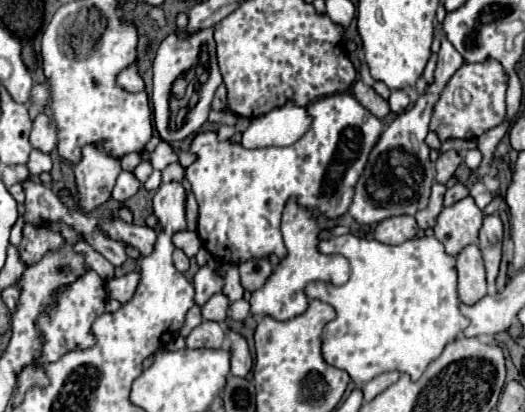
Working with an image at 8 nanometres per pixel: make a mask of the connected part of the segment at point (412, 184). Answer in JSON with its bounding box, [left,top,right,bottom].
[349,39,463,225]

